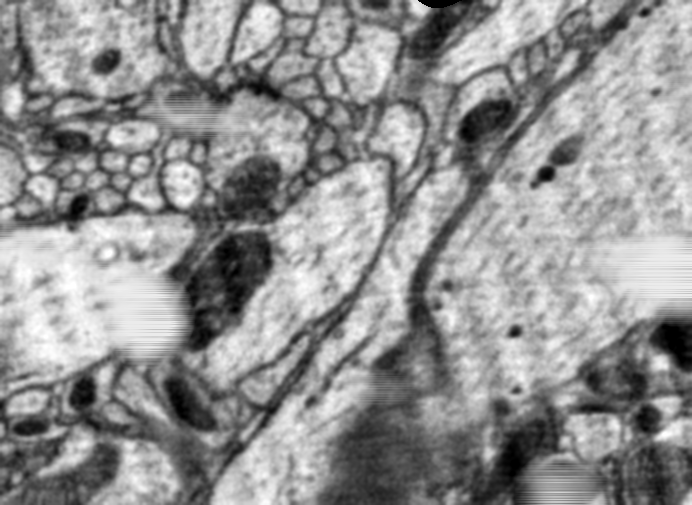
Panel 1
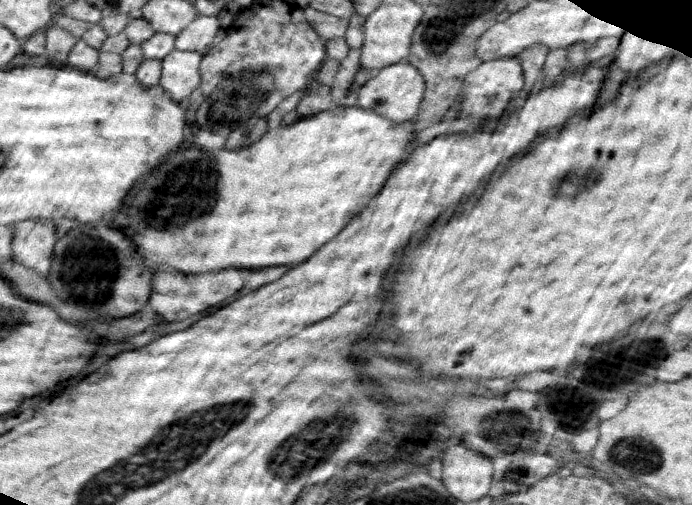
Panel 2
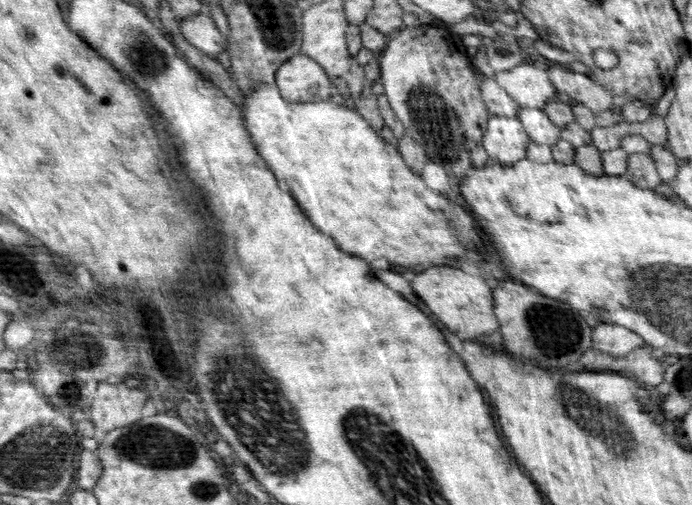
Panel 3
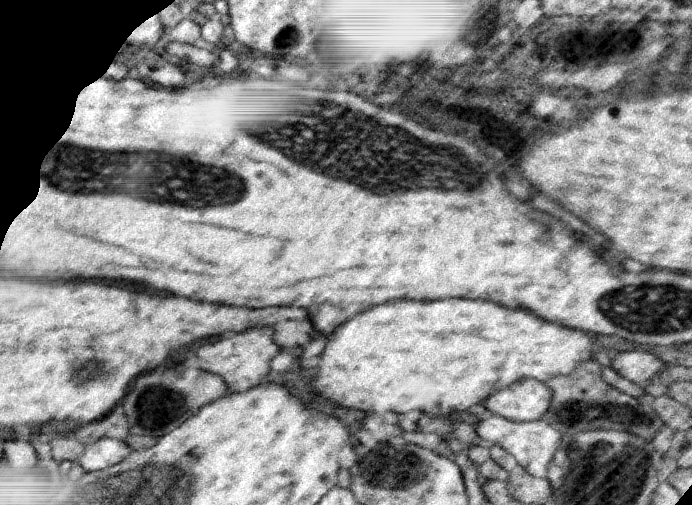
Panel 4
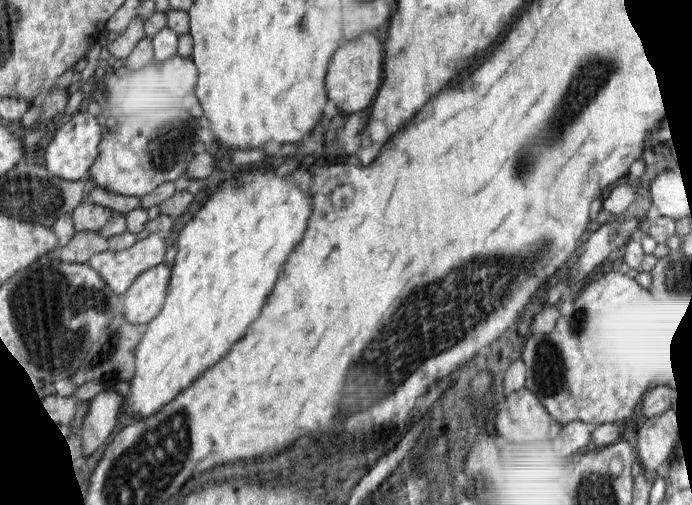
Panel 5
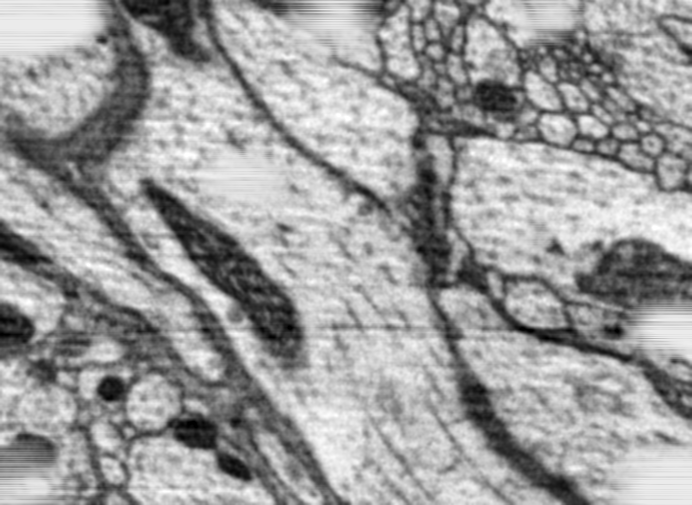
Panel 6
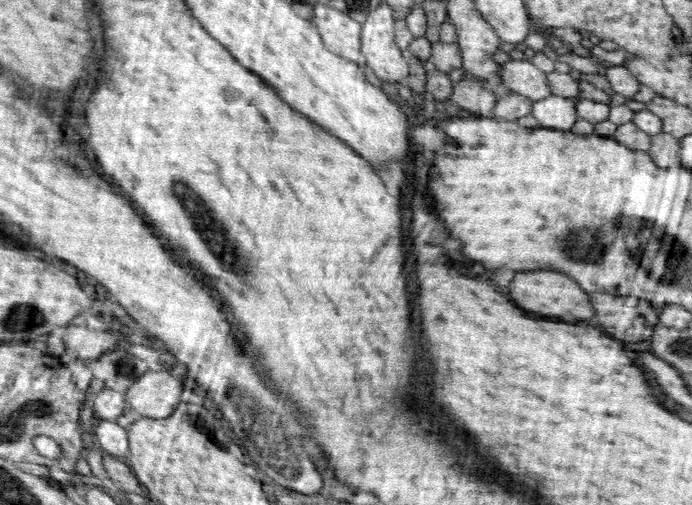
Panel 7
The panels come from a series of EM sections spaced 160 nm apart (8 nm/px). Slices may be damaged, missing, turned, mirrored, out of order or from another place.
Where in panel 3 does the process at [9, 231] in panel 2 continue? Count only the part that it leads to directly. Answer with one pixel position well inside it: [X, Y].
[648, 371]

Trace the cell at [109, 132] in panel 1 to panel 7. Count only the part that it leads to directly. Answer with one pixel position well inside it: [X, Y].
[525, 78]

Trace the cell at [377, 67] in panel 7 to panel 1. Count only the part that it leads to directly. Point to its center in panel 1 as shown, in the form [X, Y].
[364, 67]

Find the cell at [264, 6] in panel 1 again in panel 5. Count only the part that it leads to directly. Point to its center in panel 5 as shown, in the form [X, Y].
[70, 155]

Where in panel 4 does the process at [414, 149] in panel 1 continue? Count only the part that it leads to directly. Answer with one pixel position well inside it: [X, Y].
[525, 399]

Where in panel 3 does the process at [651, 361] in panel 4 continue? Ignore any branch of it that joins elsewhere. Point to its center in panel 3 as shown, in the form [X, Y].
[200, 31]

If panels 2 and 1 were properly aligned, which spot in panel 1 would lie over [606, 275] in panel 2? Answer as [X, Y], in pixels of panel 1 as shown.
[645, 205]

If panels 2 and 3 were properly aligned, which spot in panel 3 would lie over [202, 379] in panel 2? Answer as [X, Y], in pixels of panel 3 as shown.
[407, 397]

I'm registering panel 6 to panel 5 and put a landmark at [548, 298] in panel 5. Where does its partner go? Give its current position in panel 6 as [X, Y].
[270, 451]

